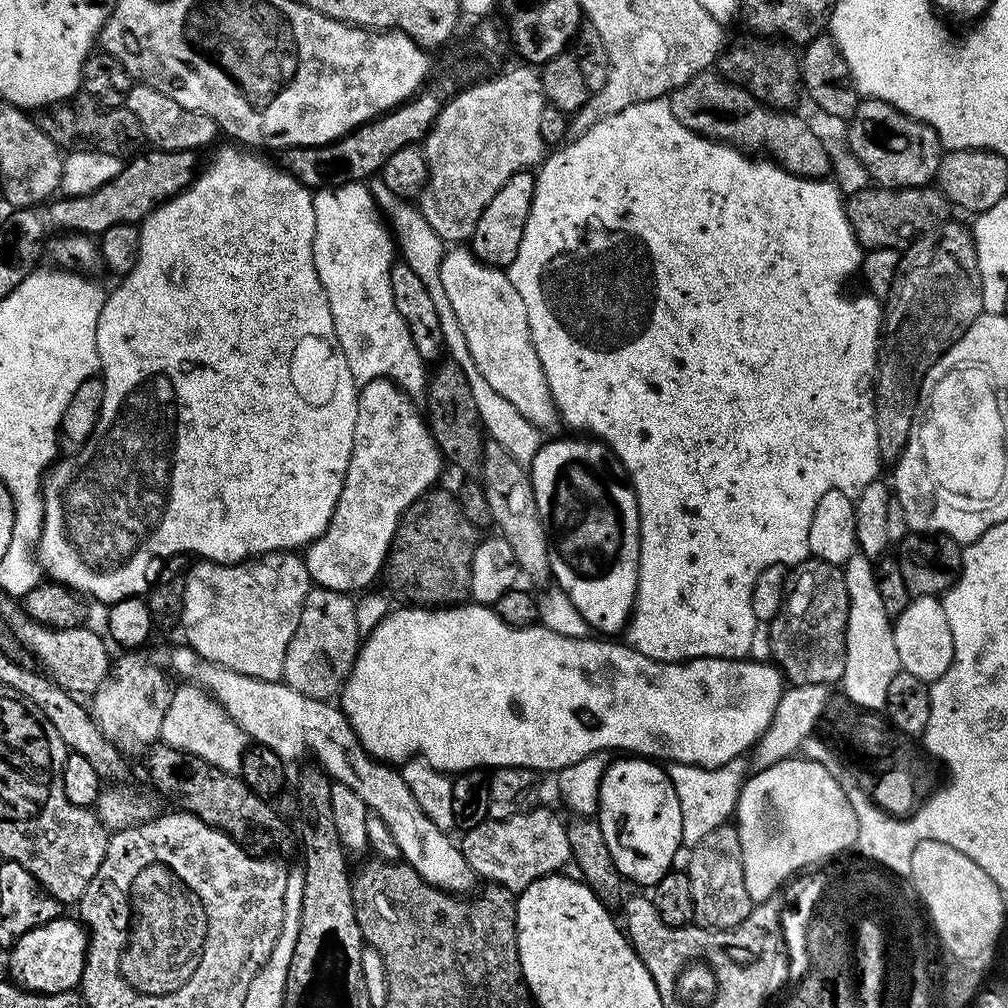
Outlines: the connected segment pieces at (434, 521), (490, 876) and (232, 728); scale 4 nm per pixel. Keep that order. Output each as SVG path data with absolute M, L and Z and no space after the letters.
M436 491L425 492L404 511L382 569L383 579L388 579L387 591L393 597L401 596L408 606L455 606L470 596L478 529L464 517L452 492Z
M537 806L531 812L514 818L486 819L463 833L464 840L459 841L460 853L477 877L484 879L485 876L485 881L501 884L513 894L519 894L538 878L559 873L563 869L560 867L572 860L565 825L563 819L560 821L544 806Z
M188 686L185 689L185 692L175 693L166 710L166 718L162 718L160 740L179 752L188 752L215 768L221 768L223 772L239 773L250 744L248 737L203 688Z

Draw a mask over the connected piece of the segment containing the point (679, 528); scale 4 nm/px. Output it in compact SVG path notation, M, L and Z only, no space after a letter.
M667 99L647 100L634 106L626 106L622 114L614 114L610 118L602 118L586 134L569 139L556 152L547 157L539 165L535 173L536 189L534 202L530 206L530 214L526 218L526 230L522 230L522 246L518 246L518 255L506 271L510 282L514 282L514 290L518 290L522 302L526 306L526 318L532 335L532 345L538 354L538 362L542 362L542 370L546 374L546 382L550 386L552 401L556 403L556 411L561 421L565 420L572 428L589 428L595 439L607 444L610 451L620 460L620 465L628 473L628 483L636 492L636 501L640 511L640 561L638 562L638 590L636 591L636 607L631 620L626 625L626 640L634 650L646 654L651 660L670 660L683 662L694 658L726 658L742 660L751 653L754 642L754 630L757 620L754 609L750 606L750 594L754 590L754 582L766 566L783 564L800 566L809 559L808 539L810 538L810 518L814 514L814 506L818 506L818 498L826 494L826 490L842 490L842 494L855 497L870 482L881 475L880 451L878 450L878 426L876 425L876 370L878 367L878 349L882 339L882 304L875 296L847 296L844 283L860 271L862 249L856 241L854 230L846 218L844 209L845 197L840 196L840 188L831 184L831 179L808 180L787 172L768 158L751 160L751 155L738 148L716 140L708 140L698 132L692 132L680 124L672 116L671 106Z

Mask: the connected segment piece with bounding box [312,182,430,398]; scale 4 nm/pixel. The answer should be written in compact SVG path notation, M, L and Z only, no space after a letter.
M364 182L338 184L319 189L312 201L314 270L318 270L318 282L326 290L334 330L350 374L360 386L372 380L392 380L409 396L423 397L430 372L426 361L414 350L408 324L394 306L390 282L394 240L376 207L371 187Z

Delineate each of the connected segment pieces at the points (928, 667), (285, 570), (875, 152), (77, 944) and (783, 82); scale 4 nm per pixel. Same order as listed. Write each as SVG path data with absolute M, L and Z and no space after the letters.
M918 596L909 599L906 610L895 617L892 633L894 650L898 650L903 671L914 674L914 678L931 682L942 678L942 674L950 670L950 662L954 658L954 638L950 634L950 622L946 622L944 605L937 597Z
M295 551L290 552L269 552L266 556L257 556L250 560L245 560L239 564L214 564L211 562L196 562L188 572L188 580L183 581L184 601L182 602L182 618L180 628L186 639L187 647L192 648L204 660L209 660L215 664L226 666L243 676L258 678L259 680L280 680L284 674L284 659L286 650L290 646L290 638L294 638L294 630L298 626L298 618L304 609L306 594L310 587L308 579L308 567L304 565L303 559Z
M864 98L857 103L856 113L847 121L848 148L856 155L856 160L873 176L877 185L885 188L922 188L931 185L936 179L942 149L938 134L928 124L915 120L902 110L881 100Z
M61 918L32 928L17 938L8 956L8 972L11 983L28 992L58 994L80 987L82 970L88 953L88 934L79 919Z
M748 38L737 48L725 47L720 53L714 68L728 81L744 88L766 107L777 110L792 110L796 99L802 96L800 62L797 53L787 43L772 38Z

